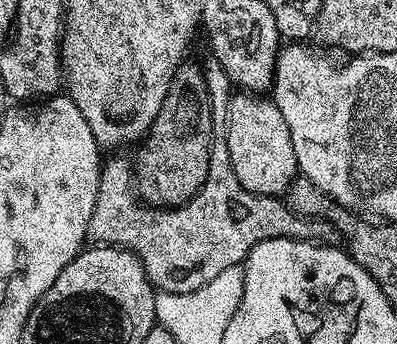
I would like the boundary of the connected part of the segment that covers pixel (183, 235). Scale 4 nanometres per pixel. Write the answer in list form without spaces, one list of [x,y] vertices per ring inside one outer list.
[[[223,129],[216,130],[211,137],[211,156],[206,183],[194,197],[185,203],[180,203],[177,207],[144,205],[133,190],[132,160],[122,159],[119,155],[113,156],[108,163],[106,160],[99,172],[99,188],[95,194],[95,204],[87,226],[87,239],[92,244],[114,245],[134,251],[152,287],[160,292],[181,295],[201,289],[225,269],[242,264],[248,253],[262,239],[300,239],[302,243],[319,243],[322,239],[335,243],[340,240],[340,237],[339,231],[332,223],[321,222],[317,217],[294,215],[282,198],[273,195],[255,195],[249,189],[245,189],[241,181],[237,181],[237,173],[233,173],[227,148],[227,132]]]

